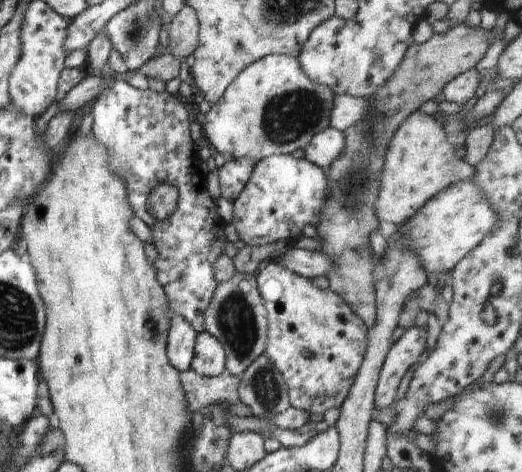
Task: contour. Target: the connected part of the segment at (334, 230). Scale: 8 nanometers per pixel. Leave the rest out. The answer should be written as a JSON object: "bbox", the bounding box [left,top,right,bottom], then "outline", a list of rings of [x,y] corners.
{"bbox":[314,23,503,329],"outline":[[[462,23],[452,26],[442,35],[433,34],[426,43],[414,42],[406,51],[401,65],[398,65],[398,71],[394,71],[394,75],[371,96],[372,105],[364,117],[343,132],[346,145],[340,157],[332,161],[326,170],[330,187],[320,213],[320,221],[316,225],[318,234],[314,239],[319,239],[321,252],[334,261],[332,269],[326,275],[330,282],[329,289],[348,303],[367,329],[375,325],[377,317],[376,291],[372,277],[375,256],[370,247],[369,235],[379,229],[374,203],[378,199],[378,181],[382,175],[382,165],[385,165],[390,139],[423,103],[434,99],[458,75],[476,68],[492,43],[500,41],[503,40],[494,29],[485,31],[480,24],[472,27]]]}

